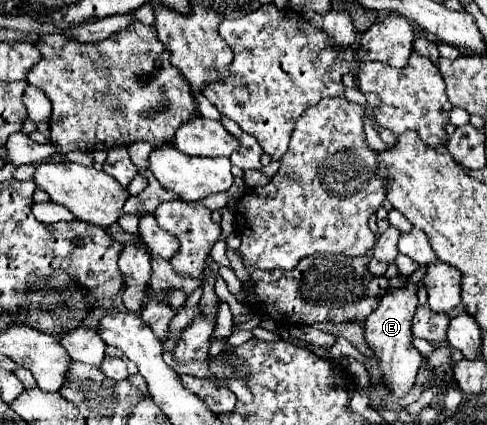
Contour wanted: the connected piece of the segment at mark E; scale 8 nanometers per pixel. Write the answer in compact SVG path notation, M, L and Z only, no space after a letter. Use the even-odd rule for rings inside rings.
M420 266L414 274L406 276L408 284L404 288L394 288L386 296L382 296L380 302L378 302L378 308L364 322L364 330L366 330L364 336L370 344L370 348L374 350L374 354L378 356L378 360L380 360L384 384L398 396L406 394L412 388L418 366L424 360L422 354L412 346L412 340L414 340L412 320L414 320L414 310L418 308L418 296L416 296L418 286L422 284L426 270L428 270L428 266Z

